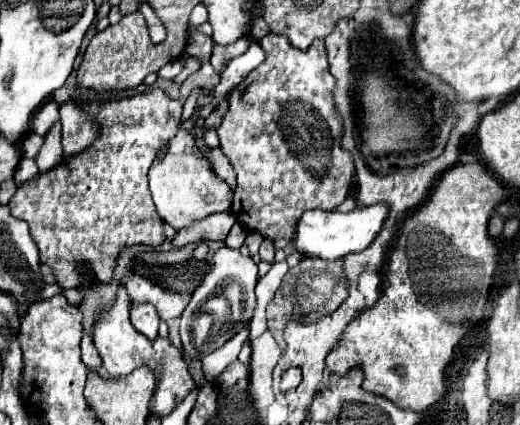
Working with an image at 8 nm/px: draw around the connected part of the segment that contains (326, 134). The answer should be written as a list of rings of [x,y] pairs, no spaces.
[[[269,34],[259,40],[259,44],[263,46],[267,60],[247,76],[247,86],[237,86],[229,92],[229,112],[223,116],[217,132],[221,150],[237,174],[231,206],[237,222],[247,230],[273,240],[275,248],[287,248],[291,244],[291,234],[295,234],[295,222],[299,222],[303,212],[333,210],[347,198],[355,166],[351,152],[341,148],[343,124],[333,106],[335,78],[329,72],[325,42],[315,40],[313,46],[303,52],[297,46],[291,46],[287,38]]]

